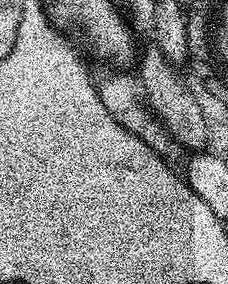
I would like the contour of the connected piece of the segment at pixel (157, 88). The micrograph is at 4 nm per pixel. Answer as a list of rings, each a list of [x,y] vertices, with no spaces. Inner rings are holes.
[[[156,48],[141,58],[141,74],[139,73],[139,86],[143,97],[155,117],[167,128],[169,137],[173,138],[189,152],[201,152],[208,143],[208,130],[203,122],[201,102],[198,95],[181,79],[181,74],[174,63],[167,61]]]

